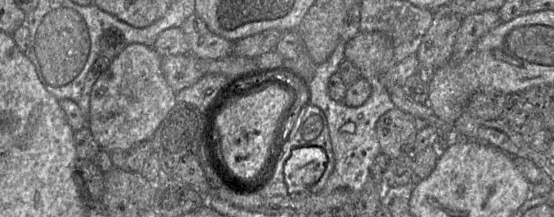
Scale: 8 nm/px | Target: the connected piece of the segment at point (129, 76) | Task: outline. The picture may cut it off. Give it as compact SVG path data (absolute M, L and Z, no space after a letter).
M130 44L98 77L90 93L87 127L100 149L126 151L138 142L151 140L177 103L176 93L169 87L161 70L161 57L153 48Z

